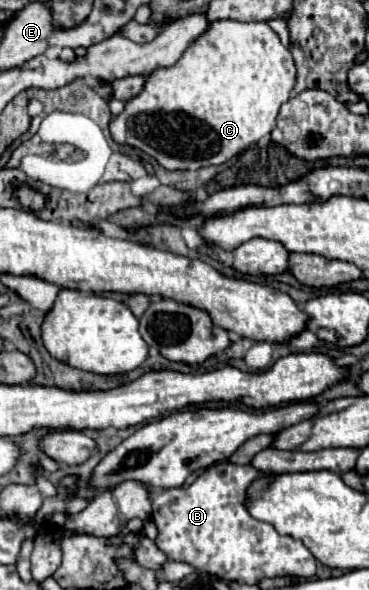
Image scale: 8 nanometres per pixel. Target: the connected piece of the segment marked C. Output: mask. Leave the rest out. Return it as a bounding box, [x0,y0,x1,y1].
[109,21,297,171]

